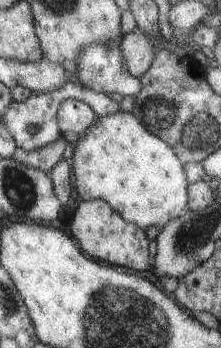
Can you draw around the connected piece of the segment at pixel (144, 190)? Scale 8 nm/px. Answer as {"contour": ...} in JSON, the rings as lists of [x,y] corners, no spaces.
{"contour":[[[119,111],[95,118],[95,123],[78,137],[72,159],[76,192],[81,199],[105,200],[130,223],[146,229],[149,226],[163,228],[171,218],[175,219],[187,210],[189,184],[184,163],[173,147],[153,135],[133,112]]]}

